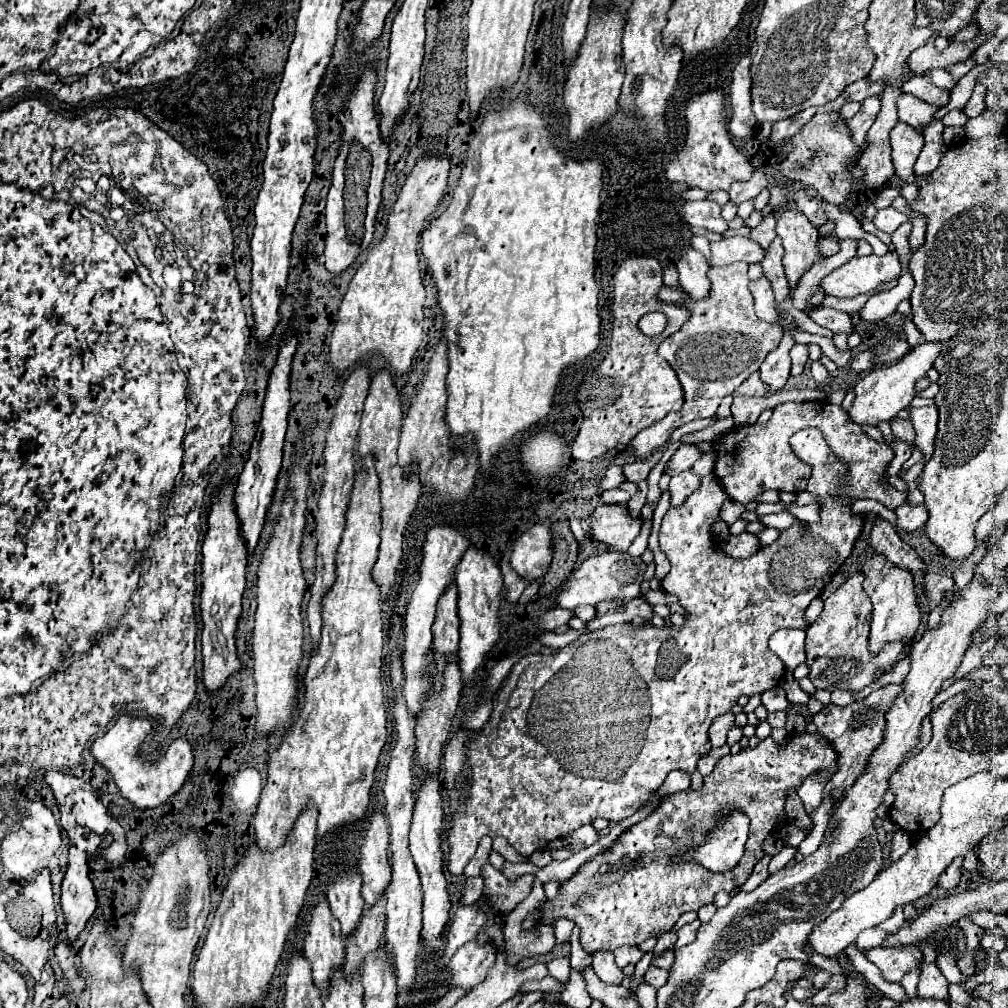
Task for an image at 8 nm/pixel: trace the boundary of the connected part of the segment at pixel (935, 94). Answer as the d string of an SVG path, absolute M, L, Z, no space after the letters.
M913 75L907 83L905 83L905 93L911 93L919 99L937 107L938 109L947 105L950 94L939 87L935 87L929 77L925 75Z

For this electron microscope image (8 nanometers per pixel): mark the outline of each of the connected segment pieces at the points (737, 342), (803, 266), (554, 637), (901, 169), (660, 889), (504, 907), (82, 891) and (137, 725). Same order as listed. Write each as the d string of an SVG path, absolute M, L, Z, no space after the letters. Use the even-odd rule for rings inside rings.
M747 263L711 267L707 275L713 283L707 299L685 303L685 307L691 311L691 319L677 333L667 337L657 349L657 353L675 369L685 391L685 405L681 411L669 413L665 419L641 431L631 441L639 459L649 457L659 445L663 445L675 427L697 417L715 415L721 399L733 393L753 371L757 371L765 355L773 351L783 337L783 329L779 325L769 325L757 319L753 313Z
M799 211L775 213L777 217L777 235L785 247L785 273L789 285L799 285L805 271L809 271L817 261L823 259L817 241L819 231L809 223L809 219Z
M547 631L539 637L539 641L541 641L541 645L547 645L547 647L565 647L567 643L575 641L579 635L581 635L579 631L567 631L565 635L559 635L555 631Z
M899 121L893 127L893 131L891 131L893 155L891 157L893 157L895 173L901 181L909 181L913 177L913 165L917 161L917 155L923 149L923 145L925 145L925 139L915 127L911 127L903 121Z
M807 731L801 735L791 733L785 745L779 745L769 735L755 749L745 749L735 757L733 755L721 757L715 763L713 773L703 777L701 789L685 789L667 795L643 821L633 825L621 839L617 839L611 849L595 857L591 861L593 867L589 867L591 863L581 865L579 871L567 883L563 883L559 897L555 901L545 901L531 917L527 917L523 927L531 927L539 919L553 923L555 917L569 917L581 927L581 945L587 953L615 951L617 947L639 945L651 935L669 931L681 913L697 911L699 907L711 903L717 891L721 889L731 891L735 885L743 885L747 881L755 863L761 859L763 841L787 817L785 813L787 791L799 789L801 783L817 771L827 771L827 775L833 777L837 771L837 757L839 755L835 753L833 743L825 735L807 733ZM725 807L729 811L731 807L739 807L739 811L743 811L751 819L749 839L745 843L743 859L727 873L711 873L705 867L699 867L699 863L673 863L675 859L679 859L679 855L683 855L683 851L687 851L687 847L691 847L691 843L703 843L703 839L707 839L707 831L715 827L715 815L719 815L719 811L725 811Z
M485 865L483 873L485 877L485 893L495 899L495 911L499 915L507 915L513 911L531 891L535 875L521 875L521 879L505 879L501 871L497 871L493 865Z
M71 845L69 867L61 889L61 909L65 915L65 933L69 941L79 937L79 933L85 929L85 923L97 909L97 895L87 869L87 853Z
M121 713L117 719L111 721L107 731L95 739L95 743L91 747L93 757L103 767L107 767L107 771L113 775L117 787L121 789L123 797L127 797L139 809L155 809L159 805L169 803L171 797L181 791L181 787L187 783L187 779L191 775L191 769L195 763L191 745L185 739L175 739L169 745L163 759L159 759L155 765L145 763L139 759L137 749L153 730L151 722L145 718L135 717L135 715L125 717L125 713Z

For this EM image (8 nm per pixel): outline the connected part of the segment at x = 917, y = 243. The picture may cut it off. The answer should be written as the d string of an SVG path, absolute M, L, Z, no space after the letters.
M911 211L909 221L913 225L913 229L909 233L909 247L911 247L911 251L917 251L919 247L923 247L923 239L925 239L925 231L927 231L927 225L925 225L927 219L921 215L915 215L915 211Z

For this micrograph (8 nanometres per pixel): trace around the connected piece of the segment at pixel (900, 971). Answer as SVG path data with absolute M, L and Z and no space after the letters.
M901 945L901 947L891 947L891 949L879 947L879 949L869 949L865 957L879 967L881 977L885 981L901 983L905 973L919 969L923 951L919 945Z

